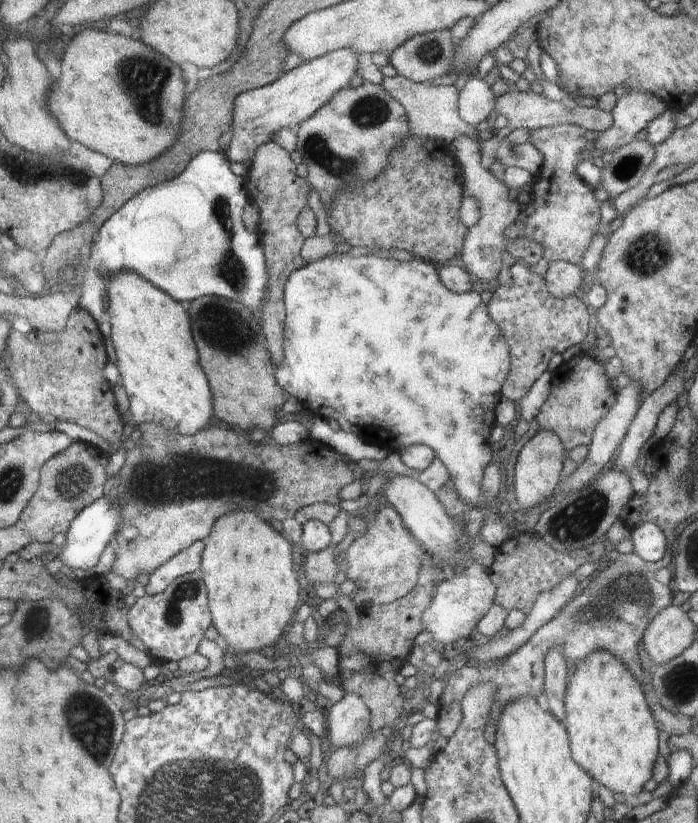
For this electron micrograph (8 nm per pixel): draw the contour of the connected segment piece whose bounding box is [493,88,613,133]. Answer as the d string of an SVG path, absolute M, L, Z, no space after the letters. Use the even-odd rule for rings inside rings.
M526 88L518 91L507 91L503 96L496 98L494 116L504 116L508 125L513 130L525 127L528 131L551 128L558 124L575 125L592 133L602 133L610 129L613 124L612 112L604 112L598 107L582 107L581 105L549 100L542 95L524 92Z

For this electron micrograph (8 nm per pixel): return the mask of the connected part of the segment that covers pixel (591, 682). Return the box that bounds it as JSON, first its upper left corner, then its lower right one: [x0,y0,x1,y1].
[563,651,659,798]

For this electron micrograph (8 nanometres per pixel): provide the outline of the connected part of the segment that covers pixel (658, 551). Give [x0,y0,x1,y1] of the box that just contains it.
[632,522,668,563]

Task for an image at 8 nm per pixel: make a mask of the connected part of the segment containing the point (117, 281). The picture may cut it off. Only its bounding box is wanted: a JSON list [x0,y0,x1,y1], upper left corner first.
[106,273,214,436]

